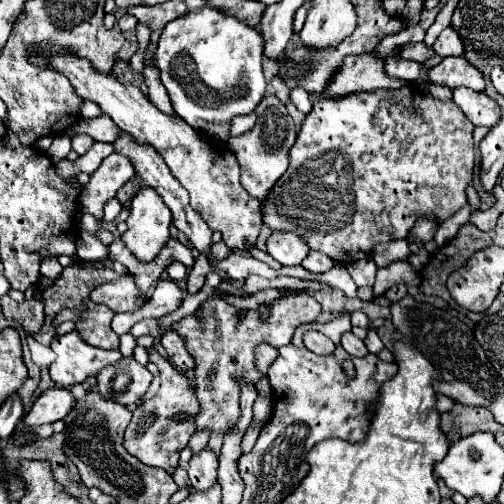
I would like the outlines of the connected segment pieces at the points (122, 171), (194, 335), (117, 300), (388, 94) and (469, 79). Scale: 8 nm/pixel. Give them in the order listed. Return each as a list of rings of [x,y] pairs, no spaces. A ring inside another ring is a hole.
[[[114,152],[108,158],[104,158],[100,168],[90,176],[90,182],[82,188],[82,196],[78,202],[82,204],[82,212],[94,214],[102,222],[104,202],[116,196],[118,188],[124,186],[134,174],[136,172],[130,160],[126,160],[126,156]]]
[[[222,280],[218,286],[218,294],[206,298],[200,308],[184,316],[182,320],[174,322],[166,332],[176,332],[190,356],[194,358],[194,394],[198,398],[200,410],[196,414],[196,432],[200,434],[208,430],[210,434],[226,436],[230,428],[242,416],[240,410],[240,384],[256,384],[262,378],[262,372],[256,368],[256,348],[260,344],[268,344],[280,348],[292,340],[294,330],[300,324],[316,322],[322,314],[322,306],[316,298],[300,294],[300,296],[286,296],[270,302],[268,316],[262,318],[258,310],[244,310],[240,312],[232,304],[224,300],[228,294],[226,290],[234,288],[232,280]]]
[[[124,272],[116,280],[94,288],[90,292],[90,300],[106,304],[114,313],[134,312],[148,302],[148,298],[136,286],[134,274],[130,272]]]
[[[404,86],[402,90],[358,92],[358,94],[338,98],[338,100],[316,100],[310,114],[302,122],[296,144],[290,150],[290,166],[286,170],[286,176],[282,180],[278,180],[274,184],[274,188],[268,192],[268,196],[262,200],[262,222],[272,232],[280,230],[280,232],[298,234],[300,238],[306,240],[310,250],[318,250],[338,264],[350,264],[360,258],[366,258],[372,252],[374,244],[380,244],[386,240],[396,240],[396,238],[406,238],[408,230],[414,226],[414,222],[418,218],[428,218],[434,214],[438,222],[444,222],[466,204],[464,190],[472,182],[472,172],[474,172],[472,130],[474,130],[474,126],[470,124],[470,120],[466,120],[466,116],[460,112],[460,108],[452,100],[438,102],[430,96],[420,96],[420,92],[414,86]]]
[[[462,56],[444,58],[438,66],[428,70],[428,78],[432,84],[438,86],[448,86],[448,88],[466,86],[472,90],[484,90],[482,74],[472,64],[466,64]]]

